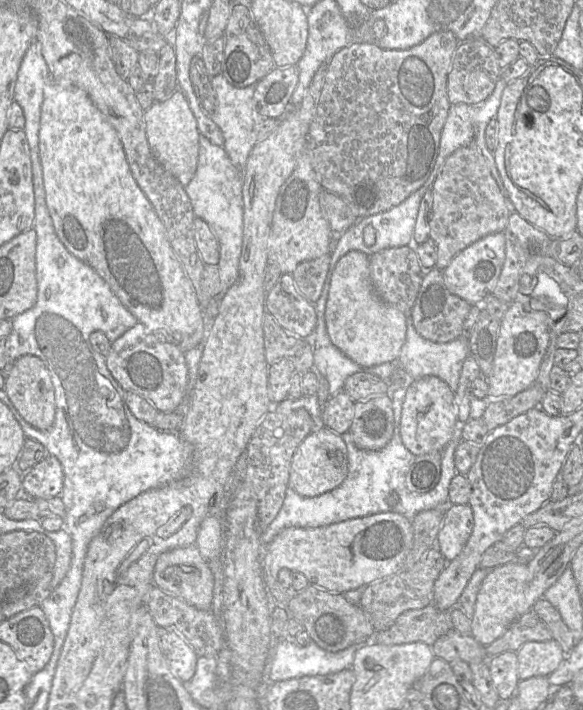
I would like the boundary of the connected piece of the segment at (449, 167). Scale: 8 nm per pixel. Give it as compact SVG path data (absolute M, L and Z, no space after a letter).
M469 145L454 151L440 169L432 191L429 237L437 245L436 267L440 270L444 270L459 252L477 240L492 233L504 232L510 212L477 146Z

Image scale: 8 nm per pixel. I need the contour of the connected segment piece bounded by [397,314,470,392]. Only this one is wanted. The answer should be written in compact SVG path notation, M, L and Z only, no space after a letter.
M411 314L407 315L406 340L401 348L398 364L410 380L426 376L437 376L445 381L451 390L457 390L462 366L470 354L469 338L458 337L450 342L436 343L423 338L415 329Z

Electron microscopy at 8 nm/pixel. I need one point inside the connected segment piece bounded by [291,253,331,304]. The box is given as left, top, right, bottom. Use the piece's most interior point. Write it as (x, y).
(309, 276)

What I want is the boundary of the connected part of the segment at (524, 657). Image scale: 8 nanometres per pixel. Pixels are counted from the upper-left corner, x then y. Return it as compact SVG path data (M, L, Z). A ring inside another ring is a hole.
M554 640L529 641L517 651L517 668L520 680L534 676L548 677L564 660L561 646Z

